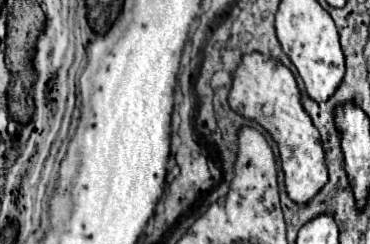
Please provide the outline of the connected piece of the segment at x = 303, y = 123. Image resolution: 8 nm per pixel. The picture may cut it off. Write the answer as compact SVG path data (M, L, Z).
M258 51L242 55L242 61L234 71L228 103L236 113L258 121L274 137L280 149L280 161L286 175L286 193L292 201L300 205L308 203L326 185L328 169L324 161L320 133L302 107L300 89L292 71L280 61L268 59Z

